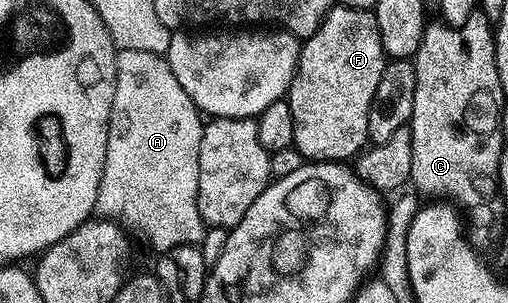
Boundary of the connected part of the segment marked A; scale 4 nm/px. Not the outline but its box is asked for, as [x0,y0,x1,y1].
[96,49,208,254]

